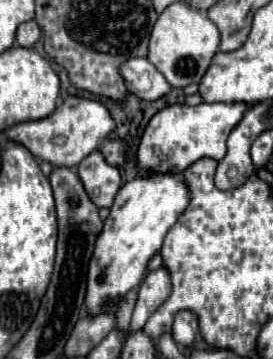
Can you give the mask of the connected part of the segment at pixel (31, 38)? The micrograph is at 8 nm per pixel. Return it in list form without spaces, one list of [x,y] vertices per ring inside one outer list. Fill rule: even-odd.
[[[27,21],[27,23],[21,23],[19,29],[17,29],[17,45],[21,47],[33,47],[41,37],[41,29],[35,21]]]

